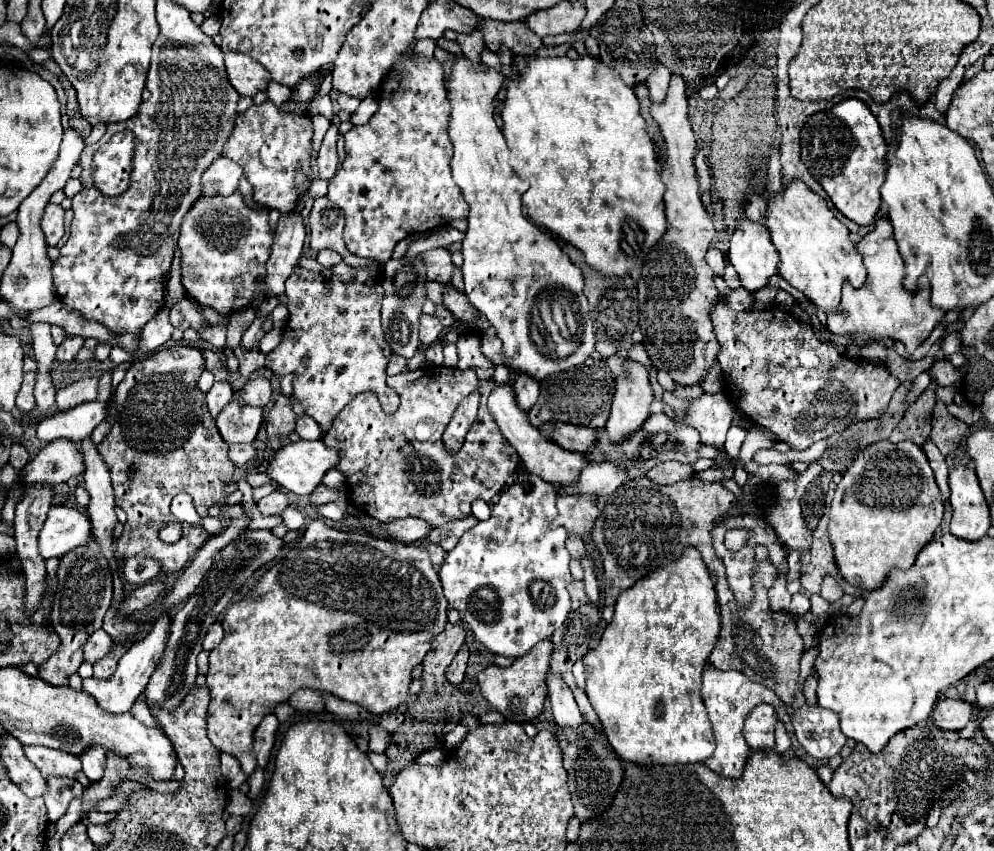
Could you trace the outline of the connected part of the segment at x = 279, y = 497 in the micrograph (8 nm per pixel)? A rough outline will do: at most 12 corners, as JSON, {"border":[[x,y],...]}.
{"border":[[274,490],[258,502],[266,516],[282,514],[288,506],[288,496]]}

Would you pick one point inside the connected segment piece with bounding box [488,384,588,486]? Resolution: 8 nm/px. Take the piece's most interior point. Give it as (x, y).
(540, 456)

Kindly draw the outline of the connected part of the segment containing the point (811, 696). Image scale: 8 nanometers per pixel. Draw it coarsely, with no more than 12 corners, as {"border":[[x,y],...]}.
{"border":[[814,674],[804,682],[806,704],[816,704],[816,684]]}

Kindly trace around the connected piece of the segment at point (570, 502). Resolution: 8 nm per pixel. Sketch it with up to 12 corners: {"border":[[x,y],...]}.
{"border":[[596,496],[556,500],[558,522],[588,536],[598,518]]}

